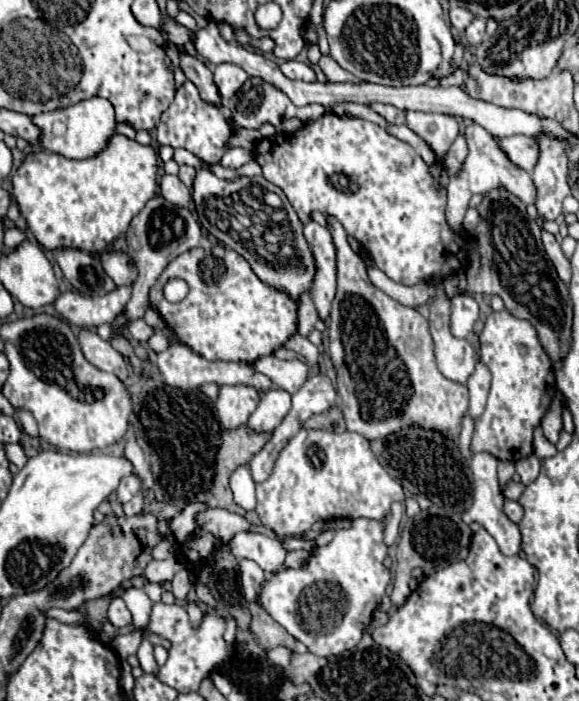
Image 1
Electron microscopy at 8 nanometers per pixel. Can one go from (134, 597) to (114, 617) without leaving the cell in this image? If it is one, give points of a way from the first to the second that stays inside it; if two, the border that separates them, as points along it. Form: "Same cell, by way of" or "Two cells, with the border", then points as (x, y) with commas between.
Two cells, with the border (120, 594), (122, 599), (125, 601), (127, 607), (129, 608), (129, 611), (131, 612), (133, 624)

